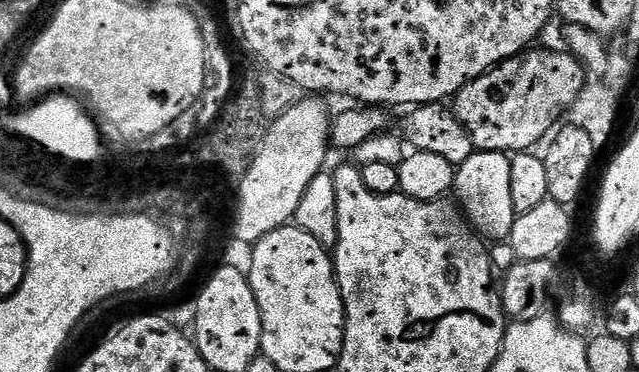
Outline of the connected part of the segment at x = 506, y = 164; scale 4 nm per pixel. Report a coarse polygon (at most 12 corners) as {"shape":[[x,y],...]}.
{"shape":[[475,152],[454,196],[476,233],[510,238],[517,216],[506,153]]}

